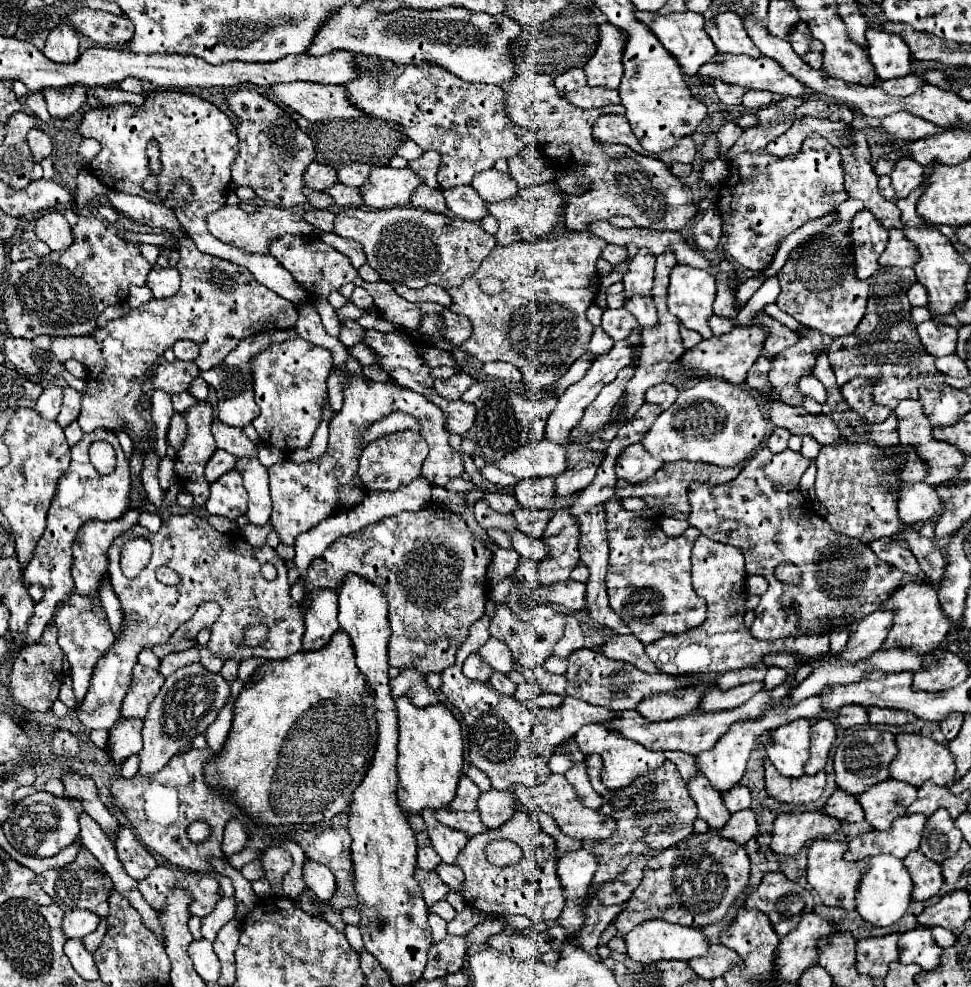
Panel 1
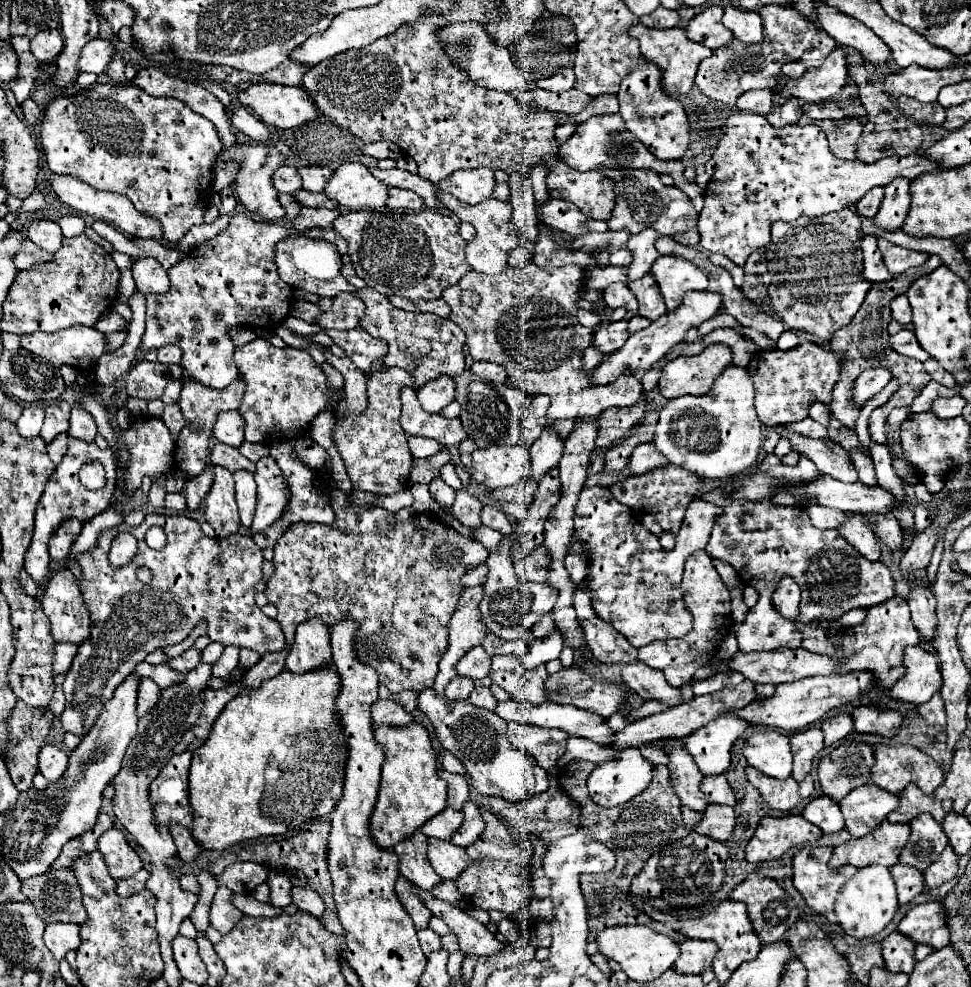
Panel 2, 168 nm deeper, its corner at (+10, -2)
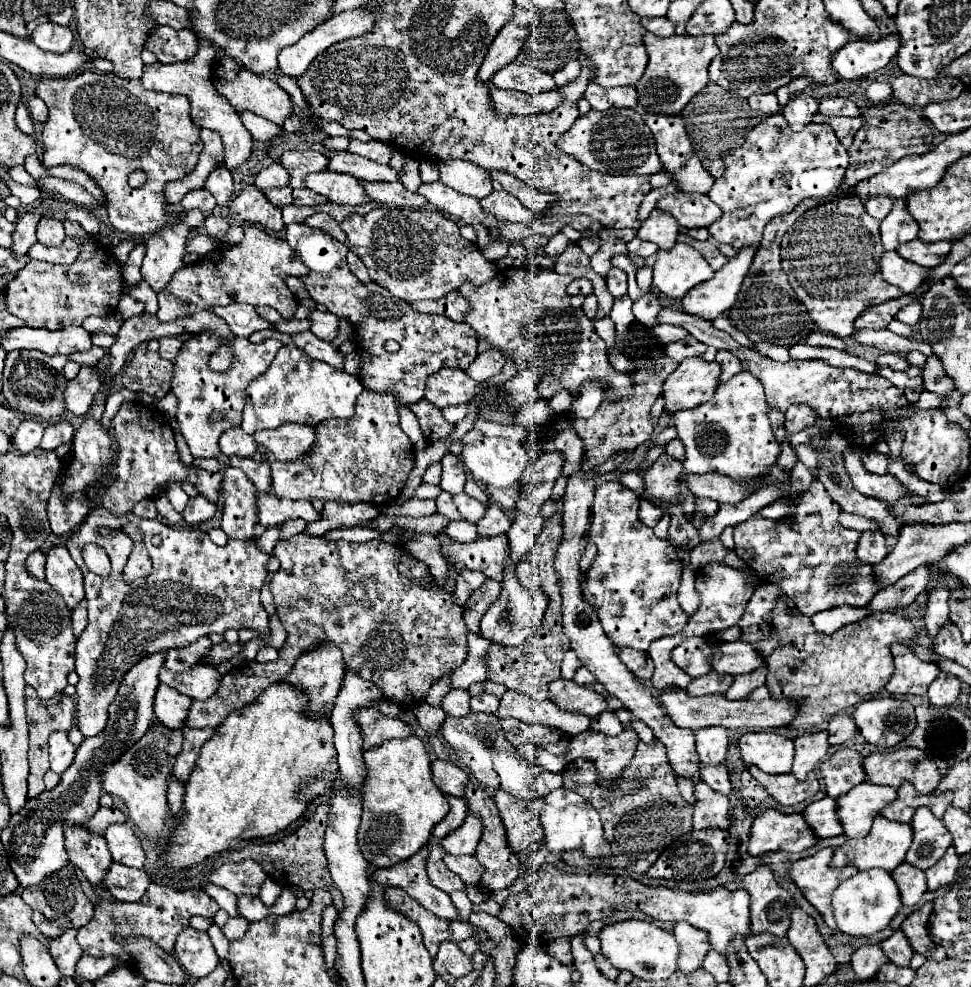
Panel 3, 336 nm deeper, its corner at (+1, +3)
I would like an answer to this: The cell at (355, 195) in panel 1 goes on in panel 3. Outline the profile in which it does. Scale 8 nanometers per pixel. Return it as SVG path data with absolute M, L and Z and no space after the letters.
M308 188L294 190L292 196L294 196L294 204L296 204L296 206L316 206L316 204L324 204L324 202L326 202L324 196L316 194L316 192L308 190Z

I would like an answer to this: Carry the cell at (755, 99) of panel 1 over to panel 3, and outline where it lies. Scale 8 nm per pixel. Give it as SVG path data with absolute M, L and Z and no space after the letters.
M770 92L770 94L752 94L752 96L748 98L748 104L750 104L752 110L756 110L756 112L760 112L760 114L766 114L766 116L780 112L778 100L776 100L776 96L774 96L772 92Z

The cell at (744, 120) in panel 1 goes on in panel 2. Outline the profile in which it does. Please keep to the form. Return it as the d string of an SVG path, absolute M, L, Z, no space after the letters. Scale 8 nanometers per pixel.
M735 113L725 121L723 127L723 139L719 141L715 153L715 173L705 189L705 207L699 213L699 233L701 241L699 245L709 253L721 253L729 257L735 265L743 267L747 257L755 249L767 251L771 245L771 225L775 221L793 223L795 219L807 215L807 217L819 217L831 211L839 211L847 205L857 203L869 189L877 185L887 185L895 177L907 177L915 179L917 175L937 171L939 163L927 155L913 153L911 157L885 157L883 161L863 165L863 161L843 161L837 159L829 151L829 143L825 133L817 125L787 125L783 129L777 129L767 123L763 115L757 113Z

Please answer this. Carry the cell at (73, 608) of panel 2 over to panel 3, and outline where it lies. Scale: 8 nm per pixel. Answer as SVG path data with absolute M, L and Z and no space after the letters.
M54 546L46 554L46 580L60 592L72 610L84 598L84 578L64 546Z

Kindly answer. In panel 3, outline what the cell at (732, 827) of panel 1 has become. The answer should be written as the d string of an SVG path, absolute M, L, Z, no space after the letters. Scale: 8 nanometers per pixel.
M702 780L694 784L694 816L692 824L694 828L728 828L730 826L730 800L724 794L714 792L708 788Z

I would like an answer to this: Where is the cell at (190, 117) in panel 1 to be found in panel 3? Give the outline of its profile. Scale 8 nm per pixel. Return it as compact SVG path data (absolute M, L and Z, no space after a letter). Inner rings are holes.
M90 70L64 78L42 78L36 86L36 96L46 100L46 106L50 110L50 118L42 130L42 164L46 168L72 164L88 172L88 176L92 176L100 184L100 188L104 188L104 196L108 196L108 218L118 232L148 236L158 232L166 224L180 220L178 216L164 212L164 184L192 172L202 152L200 126L190 120L190 104L184 96L152 92L146 90L140 80L124 80L116 74L96 74ZM134 170L142 170L146 174L146 184L136 190L128 186L128 176Z

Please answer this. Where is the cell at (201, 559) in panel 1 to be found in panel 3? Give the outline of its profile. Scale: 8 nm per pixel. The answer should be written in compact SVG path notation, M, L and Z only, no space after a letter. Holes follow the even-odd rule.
M94 508L84 524L68 538L66 548L84 574L88 600L88 626L76 642L76 672L80 676L76 684L76 706L78 728L84 738L98 736L106 728L108 706L124 674L144 656L168 648L184 648L200 636L212 632L224 634L230 628L250 628L260 632L262 638L270 634L268 614L260 602L260 588L266 582L264 568L270 556L260 552L252 540L228 540L228 544L220 548L206 532L196 528L186 526L174 530L158 520L138 518L132 512L116 516L106 508ZM126 522L140 526L144 532L144 544L153 564L150 576L132 584L122 582L122 570L132 552L132 540L120 530ZM100 528L108 528L110 534L100 536L96 532ZM152 536L160 536L162 544L152 546ZM86 544L104 548L112 562L110 576L102 578L86 568L82 560L82 548ZM132 600L144 602L134 604Z

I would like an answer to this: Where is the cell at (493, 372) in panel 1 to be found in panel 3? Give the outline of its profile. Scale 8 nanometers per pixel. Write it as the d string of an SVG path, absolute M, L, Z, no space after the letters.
M490 348L486 352L480 352L476 360L466 368L466 374L476 382L486 382L488 378L496 376L504 366L504 354L496 348Z

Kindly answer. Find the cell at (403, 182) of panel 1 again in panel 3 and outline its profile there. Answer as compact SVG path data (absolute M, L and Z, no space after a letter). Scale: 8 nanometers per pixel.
M318 172L312 176L306 176L304 186L308 190L314 190L316 194L322 194L334 204L366 204L372 202L370 196L366 196L360 180L348 174L336 174L336 172Z

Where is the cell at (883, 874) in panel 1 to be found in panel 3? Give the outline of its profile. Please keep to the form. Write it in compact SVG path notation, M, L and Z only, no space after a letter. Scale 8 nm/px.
M880 868L858 872L856 876L844 880L832 898L832 912L838 924L838 930L850 936L872 936L888 926L894 914L900 910L900 894L892 876Z

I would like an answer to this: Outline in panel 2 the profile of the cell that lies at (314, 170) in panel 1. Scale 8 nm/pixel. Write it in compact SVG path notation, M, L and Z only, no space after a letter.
M295 167L277 169L273 175L273 185L279 193L291 193L291 195L303 187L303 183L299 181L299 171Z

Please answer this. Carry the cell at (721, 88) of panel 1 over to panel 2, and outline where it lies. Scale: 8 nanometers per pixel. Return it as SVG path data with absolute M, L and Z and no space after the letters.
M763 5L757 9L761 17L765 17L765 31L773 31L773 43L769 37L763 39L761 45L747 45L741 41L733 41L731 45L713 51L707 61L701 61L695 77L695 85L711 99L735 105L737 97L749 89L771 87L775 83L775 75L787 61L803 61L807 69L819 67L825 57L835 49L835 39L817 29L815 23L807 21L793 7L781 5Z

